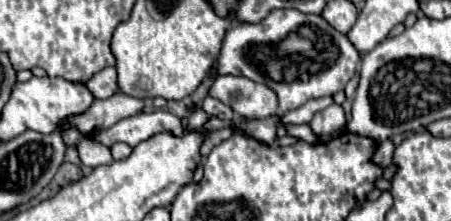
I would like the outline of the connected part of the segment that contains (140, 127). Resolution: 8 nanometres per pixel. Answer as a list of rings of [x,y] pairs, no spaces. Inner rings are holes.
[[[165,110],[143,112],[137,116],[119,120],[113,128],[99,132],[95,138],[99,142],[103,142],[105,146],[113,146],[115,142],[127,142],[131,148],[135,148],[139,142],[149,140],[161,132],[169,132],[173,136],[183,136],[181,120]]]

